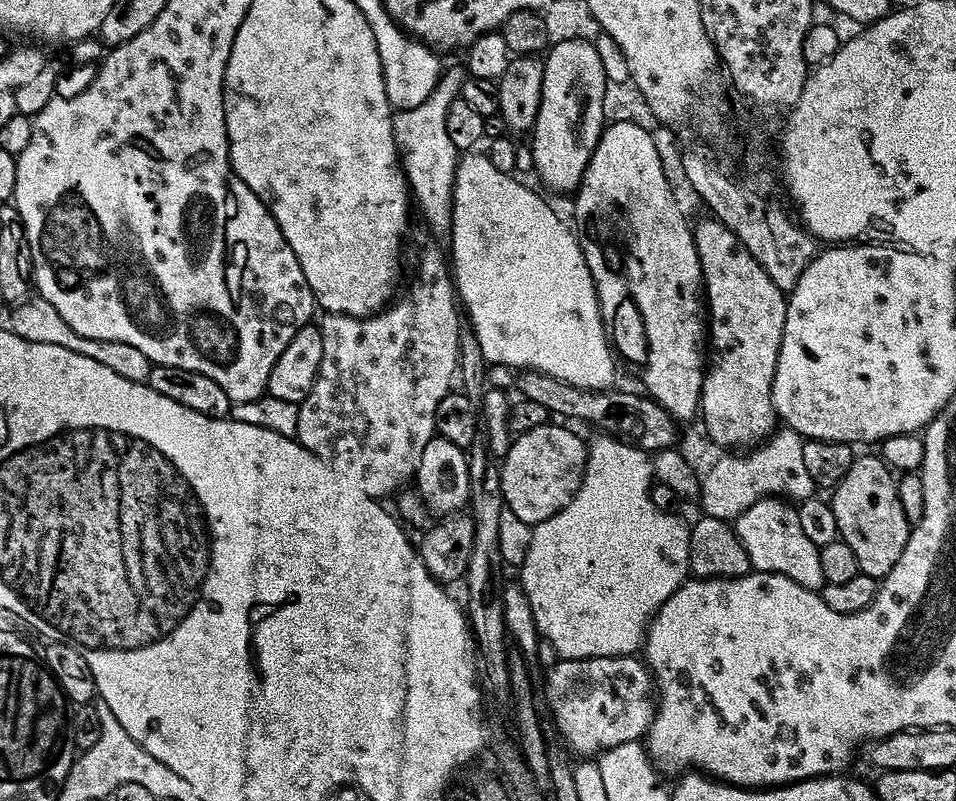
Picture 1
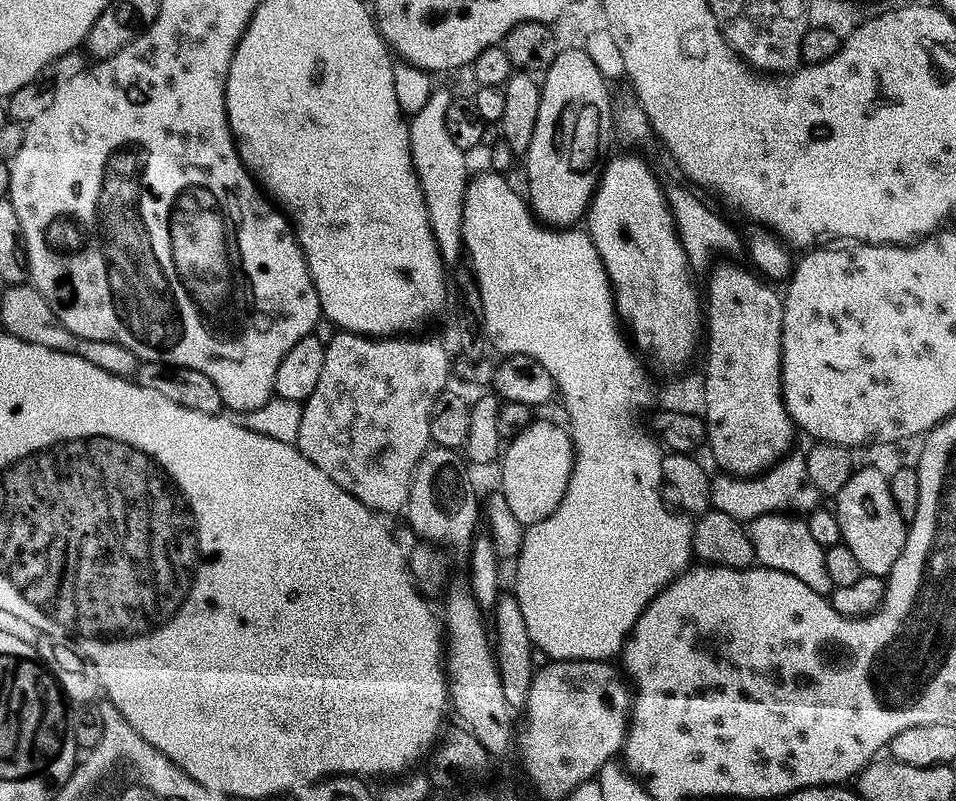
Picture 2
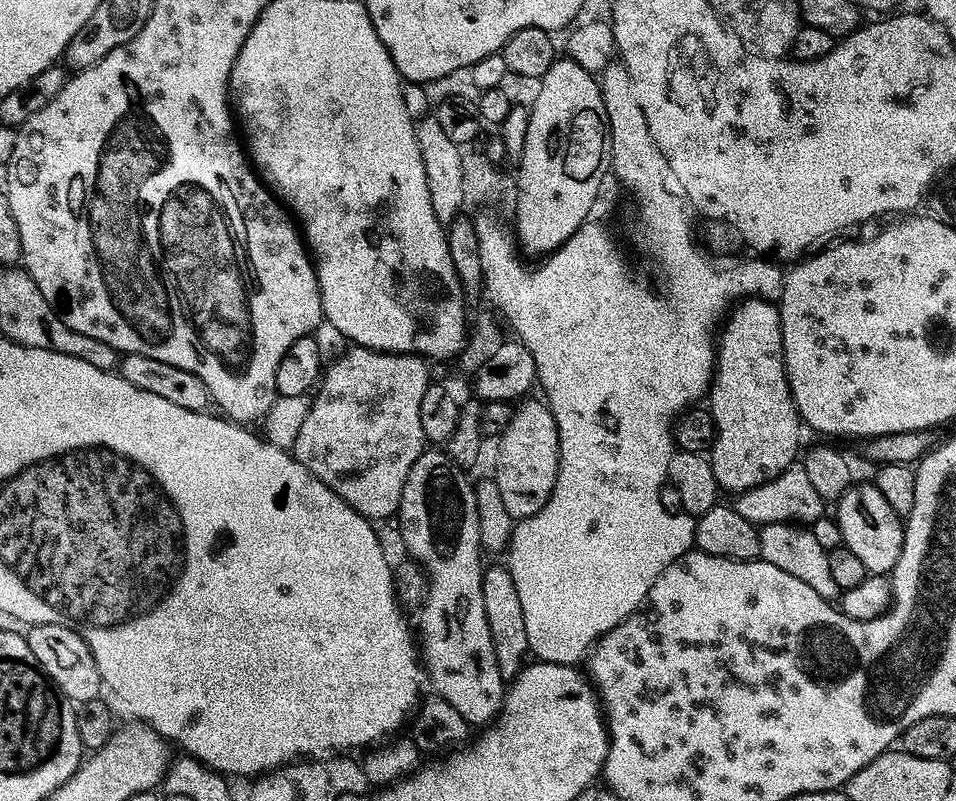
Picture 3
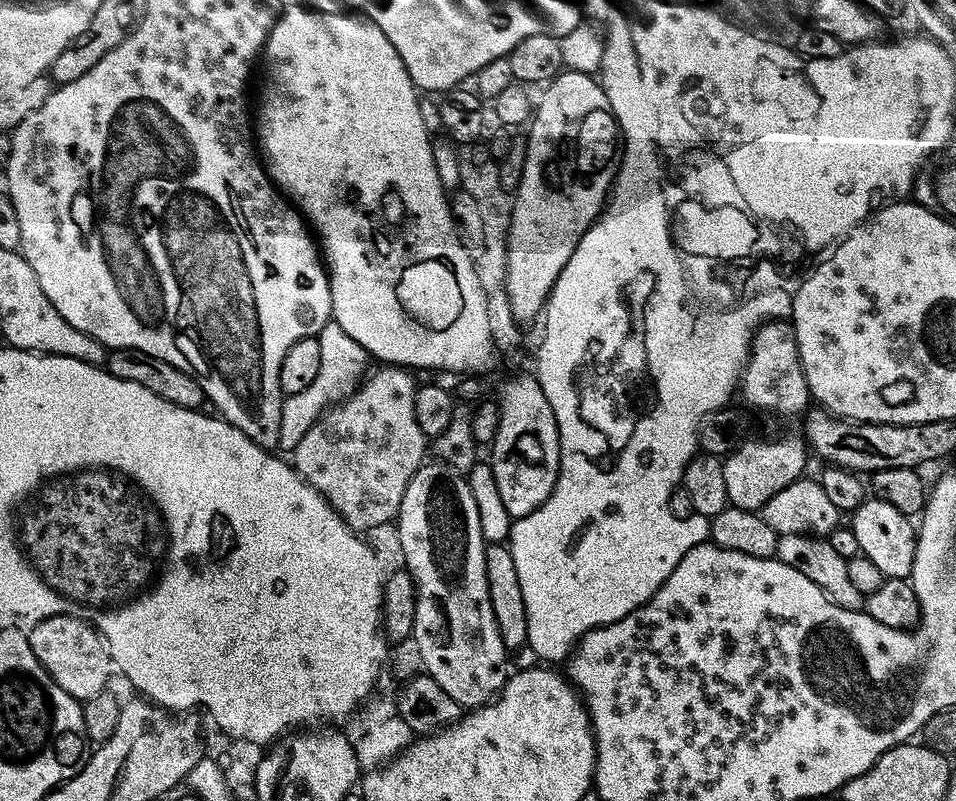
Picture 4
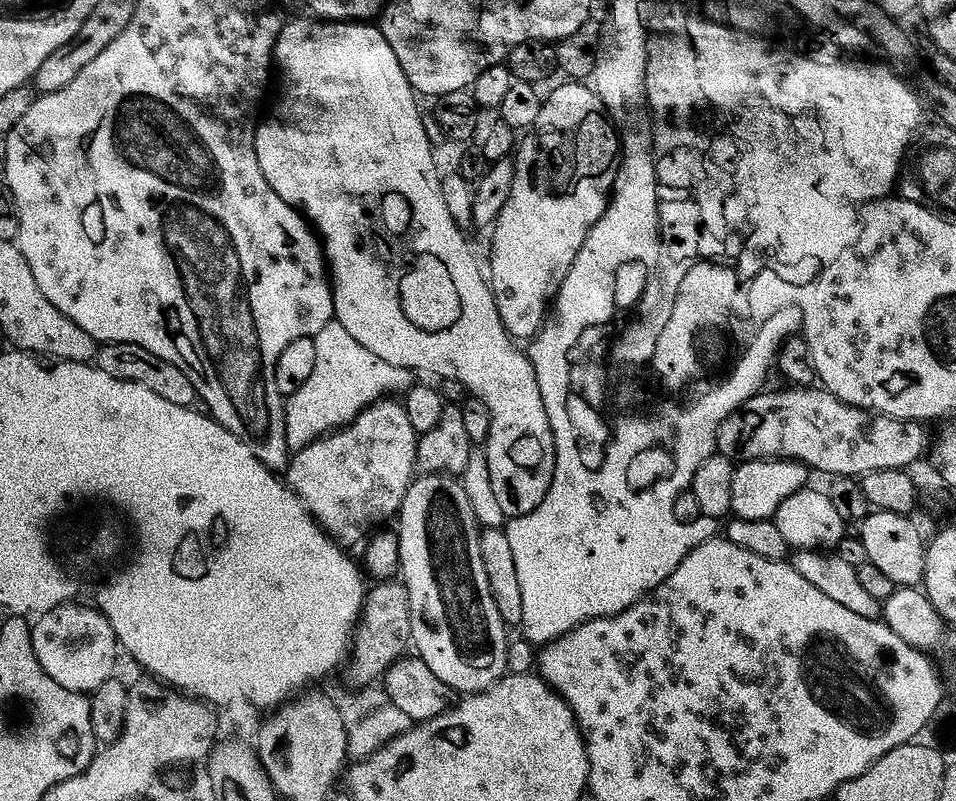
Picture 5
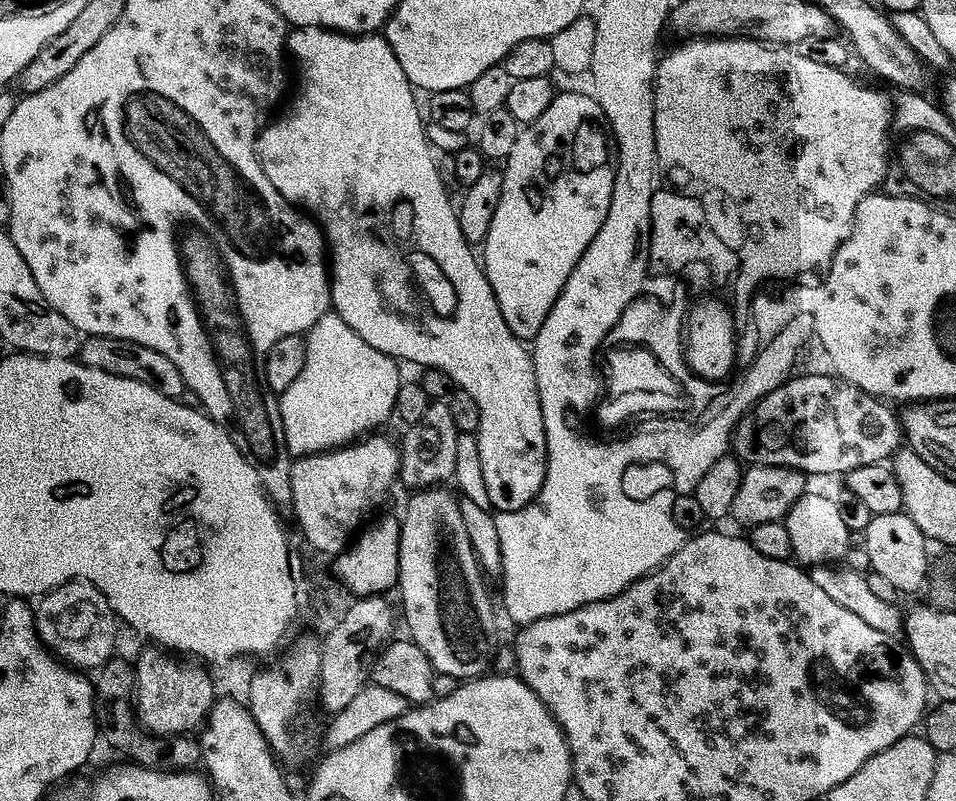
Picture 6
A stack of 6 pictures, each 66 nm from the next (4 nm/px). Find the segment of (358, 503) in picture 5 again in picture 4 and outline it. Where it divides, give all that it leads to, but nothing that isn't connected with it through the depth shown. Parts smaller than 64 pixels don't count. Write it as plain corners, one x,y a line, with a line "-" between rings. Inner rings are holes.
380,366
374,372
367,377
368,381
365,379
359,387
349,391
339,402
333,403
314,422
314,426
310,426
306,434
302,434
298,446
290,452
290,460
297,474
321,492
332,504
333,510
361,534
368,534
371,528
380,528
383,524
391,525
399,517
406,486
410,486
410,478
414,478
414,474
426,460
426,437
414,414
418,380
412,377
415,375
409,369
399,366

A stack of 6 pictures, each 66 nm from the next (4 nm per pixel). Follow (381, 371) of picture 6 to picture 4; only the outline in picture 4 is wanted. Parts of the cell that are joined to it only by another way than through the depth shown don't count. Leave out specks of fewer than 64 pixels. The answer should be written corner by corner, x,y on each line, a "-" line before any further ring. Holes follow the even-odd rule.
329,322
320,332
318,339
322,346
322,362
318,366
318,378
314,378
314,382
310,386
306,386
306,390
302,390
302,394
284,398
282,418
280,419
279,447
281,449
296,448
302,434
306,434
306,430
310,430
310,426
314,426
314,422
332,407
334,401
347,396
350,390
357,387
358,381
361,379
360,372
367,373
369,371
368,351
362,346
358,346
358,342
354,342
354,338
350,338
350,334
346,334
346,330
342,330
342,326

